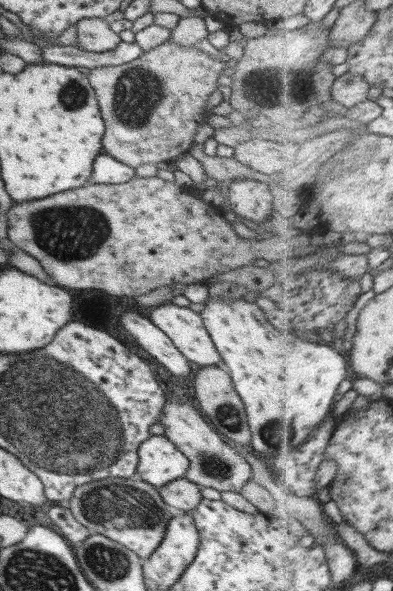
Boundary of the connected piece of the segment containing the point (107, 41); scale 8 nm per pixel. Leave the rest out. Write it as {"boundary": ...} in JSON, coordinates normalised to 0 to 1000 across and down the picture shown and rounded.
{"boundary":[[[211,30],[196,34],[188,44],[196,80],[216,86],[277,86],[305,69],[303,61],[277,47],[272,32]]]}

